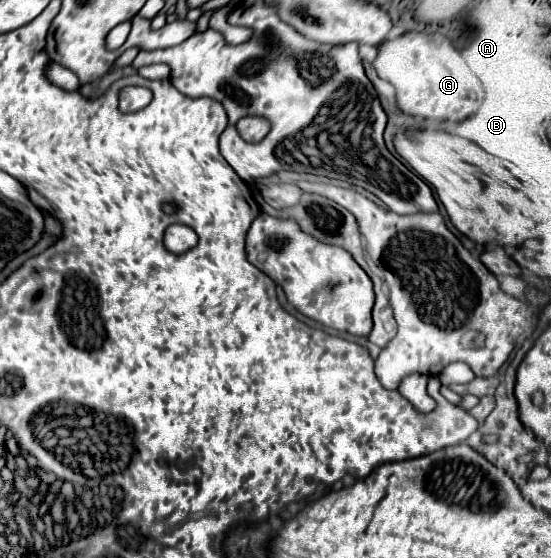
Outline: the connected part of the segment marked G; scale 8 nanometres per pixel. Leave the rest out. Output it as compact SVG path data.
M405 33L397 39L381 45L373 63L379 77L389 81L397 89L397 105L403 113L437 119L437 121L465 121L477 113L479 103L485 97L481 81L473 69L467 67L463 55L451 45L451 41L439 33Z

